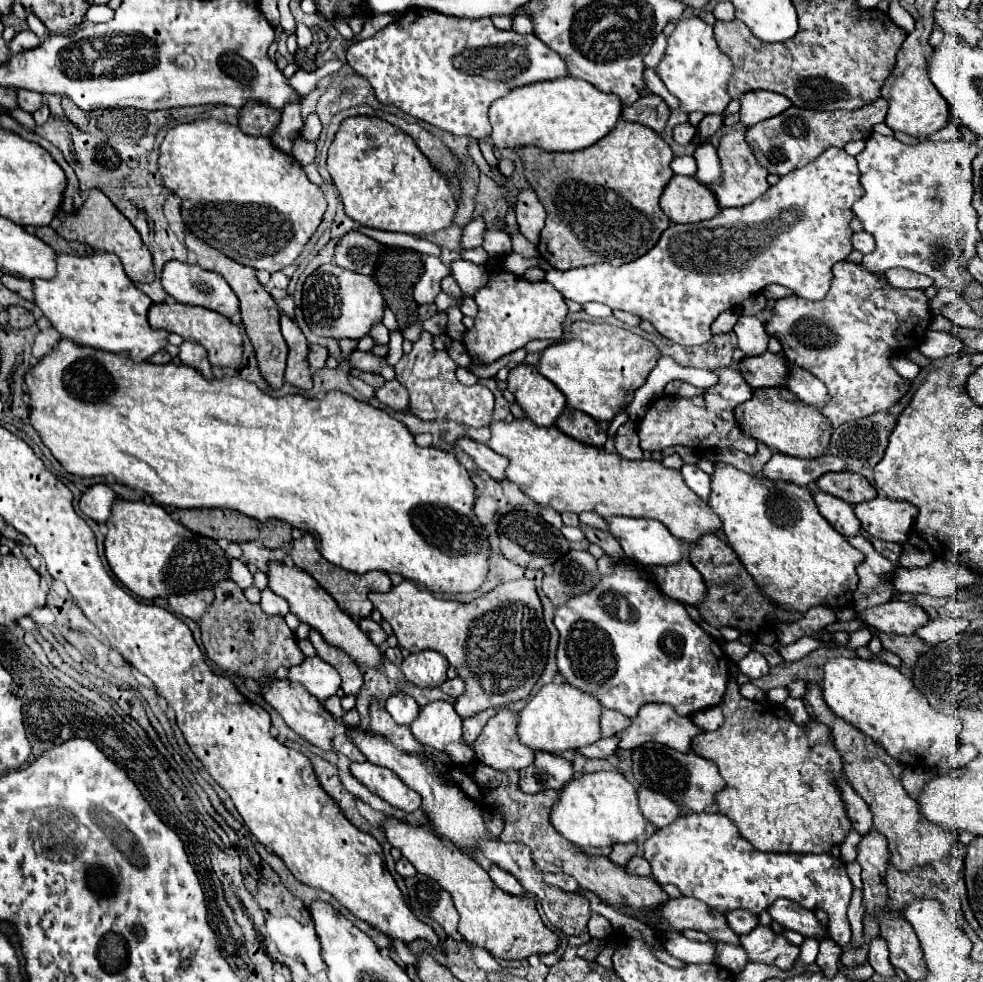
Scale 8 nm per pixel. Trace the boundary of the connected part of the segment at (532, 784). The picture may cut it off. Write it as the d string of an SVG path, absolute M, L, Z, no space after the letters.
M536 752L534 764L520 770L520 790L522 792L542 792L548 788L562 790L574 778L572 762L550 752Z

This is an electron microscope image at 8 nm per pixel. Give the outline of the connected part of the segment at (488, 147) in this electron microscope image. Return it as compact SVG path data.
M488 134L488 136L484 136L484 138L480 138L480 150L482 150L482 154L484 154L484 158L488 160L488 164L490 166L496 166L496 156L494 156L494 144L492 144L492 136Z

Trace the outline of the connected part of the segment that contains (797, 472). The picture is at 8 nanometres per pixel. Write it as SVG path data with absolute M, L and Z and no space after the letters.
M772 454L768 464L764 466L764 476L772 480L786 480L798 486L808 486L816 482L822 474L828 472L844 472L844 460L836 456L820 456L818 460L802 460L784 454Z

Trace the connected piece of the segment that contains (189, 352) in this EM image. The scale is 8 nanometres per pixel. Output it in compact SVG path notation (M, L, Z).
M184 342L184 344L180 346L180 354L178 354L178 356L180 356L182 364L200 370L206 378L212 376L212 372L210 372L210 362L206 360L206 350L204 350L200 344L196 344L196 342Z

